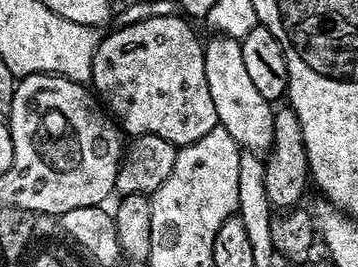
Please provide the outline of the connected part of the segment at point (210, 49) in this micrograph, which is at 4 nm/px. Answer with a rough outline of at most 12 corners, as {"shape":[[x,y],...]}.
{"shape":[[229,35],[204,44],[217,122],[246,152],[273,145],[270,100]]}

